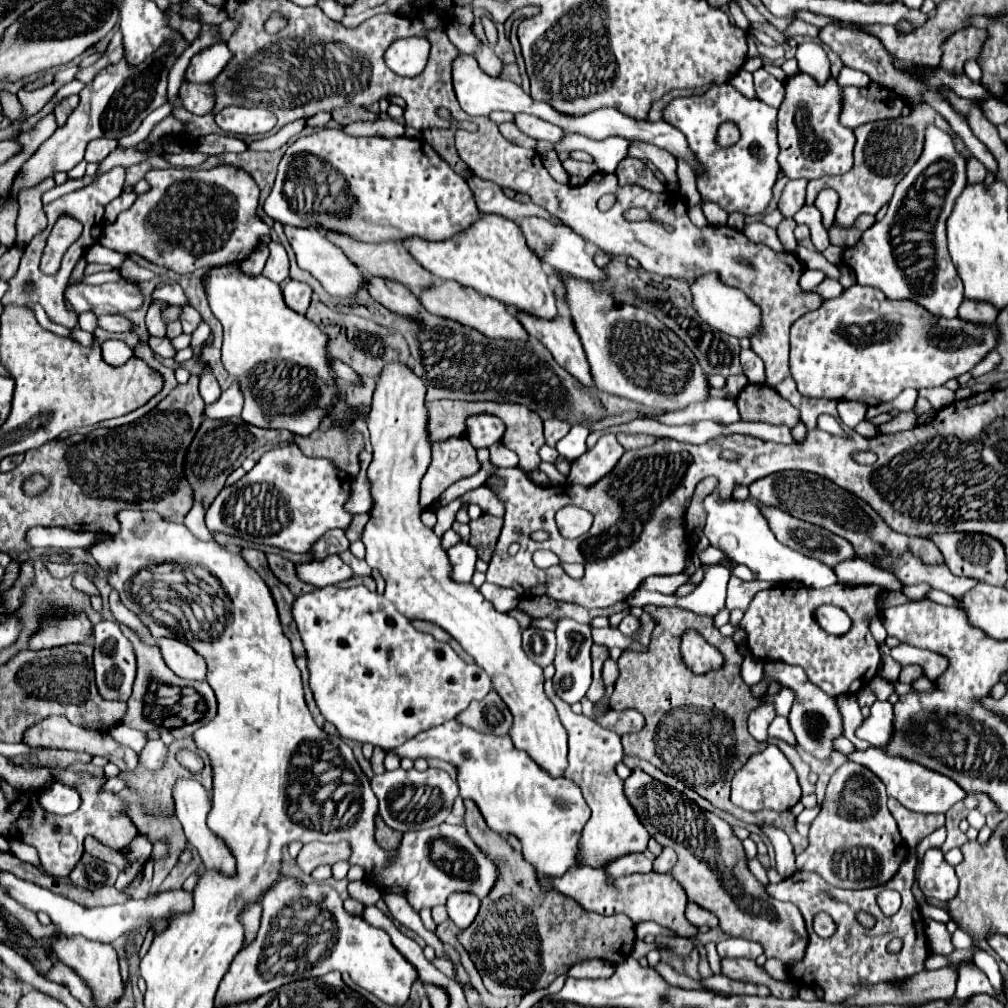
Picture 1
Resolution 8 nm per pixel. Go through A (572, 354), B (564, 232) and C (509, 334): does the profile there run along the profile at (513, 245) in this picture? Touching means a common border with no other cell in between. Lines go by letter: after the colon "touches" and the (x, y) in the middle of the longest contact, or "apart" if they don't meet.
A: touches (537, 317)
B: touches (528, 246)
C: touches (480, 294)

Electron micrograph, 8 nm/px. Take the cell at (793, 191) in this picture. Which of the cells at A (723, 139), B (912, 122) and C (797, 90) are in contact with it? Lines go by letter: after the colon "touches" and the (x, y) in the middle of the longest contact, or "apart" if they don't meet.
A: apart
B: touches (806, 192)
C: touches (799, 178)

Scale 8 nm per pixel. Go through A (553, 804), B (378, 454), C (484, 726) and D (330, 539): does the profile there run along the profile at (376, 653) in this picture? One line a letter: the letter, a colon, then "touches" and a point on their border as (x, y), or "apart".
A: touches (420, 732)
B: touches (395, 607)
C: touches (470, 702)
D: apart

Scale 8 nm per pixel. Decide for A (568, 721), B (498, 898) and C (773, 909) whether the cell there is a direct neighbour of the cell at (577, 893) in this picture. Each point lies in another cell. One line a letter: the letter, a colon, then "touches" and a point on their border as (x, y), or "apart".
A: touches (593, 867)
B: touches (581, 905)
C: touches (680, 885)

